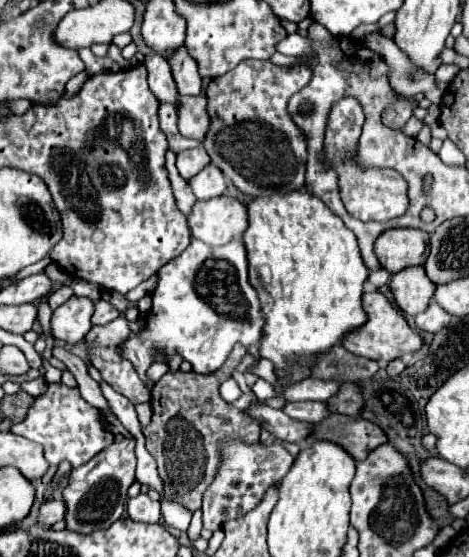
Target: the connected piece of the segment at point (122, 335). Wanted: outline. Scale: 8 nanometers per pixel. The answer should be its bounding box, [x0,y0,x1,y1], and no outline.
[87,318,149,404]

